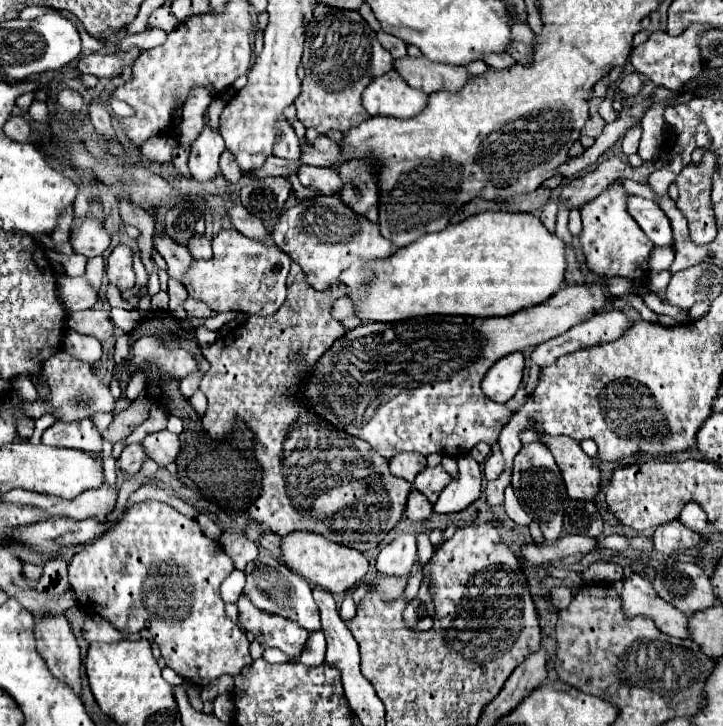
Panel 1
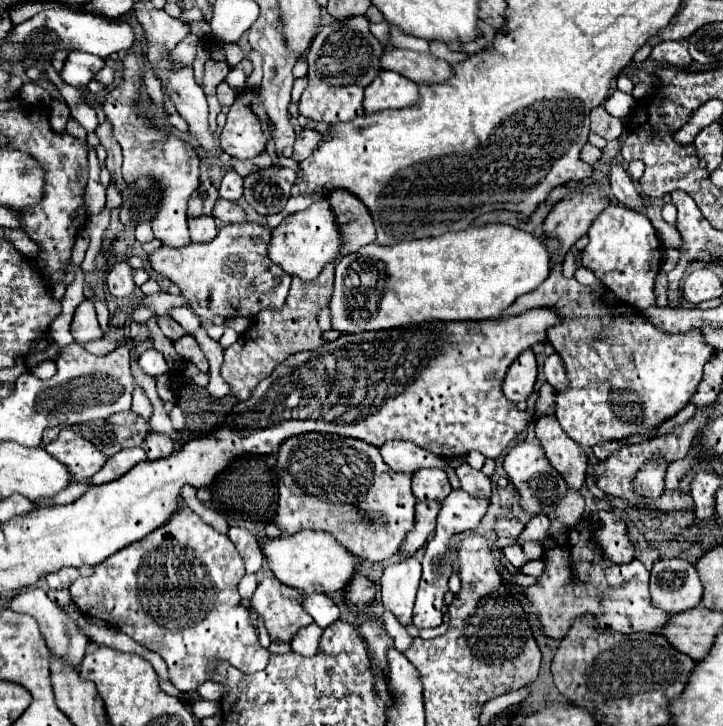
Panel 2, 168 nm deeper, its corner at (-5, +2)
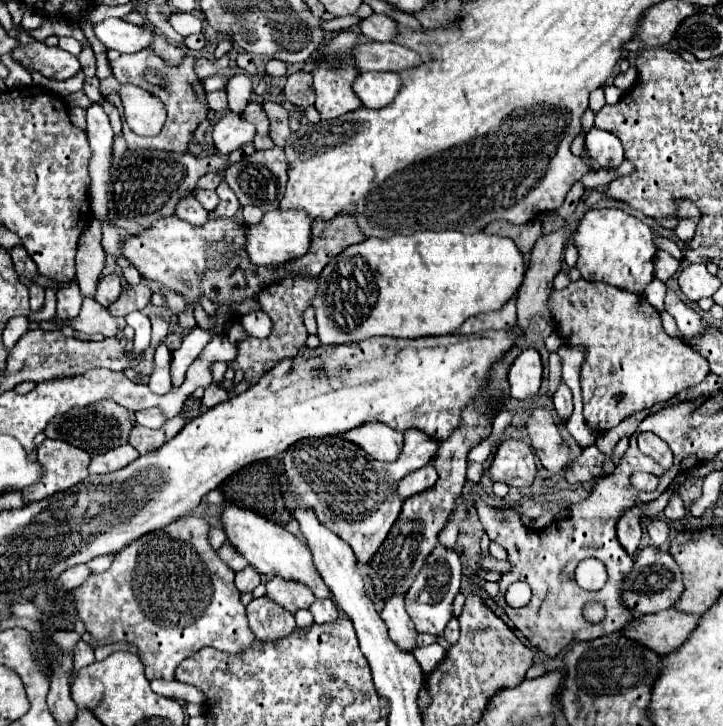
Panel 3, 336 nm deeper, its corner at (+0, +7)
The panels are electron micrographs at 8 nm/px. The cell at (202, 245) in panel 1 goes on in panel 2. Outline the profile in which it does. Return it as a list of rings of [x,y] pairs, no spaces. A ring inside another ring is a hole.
[[[199,217],[199,219],[189,219],[189,235],[193,243],[207,243],[213,241],[217,235],[217,227],[213,217]]]

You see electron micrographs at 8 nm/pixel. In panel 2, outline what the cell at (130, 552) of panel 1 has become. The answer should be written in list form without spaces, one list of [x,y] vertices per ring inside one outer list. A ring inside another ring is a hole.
[[[181,503],[179,513],[173,513],[171,521],[161,525],[161,529],[119,549],[101,565],[95,565],[93,575],[79,577],[69,591],[73,603],[85,615],[107,621],[143,647],[159,653],[169,667],[171,683],[179,691],[191,691],[211,679],[219,661],[227,661],[243,673],[263,671],[269,661],[269,651],[259,645],[257,633],[249,621],[249,609],[241,605],[237,593],[237,583],[243,575],[245,567],[241,555],[229,537],[213,531],[199,515]]]

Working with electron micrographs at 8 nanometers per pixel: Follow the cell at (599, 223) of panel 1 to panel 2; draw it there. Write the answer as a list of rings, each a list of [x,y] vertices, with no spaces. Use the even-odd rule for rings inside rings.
[[[613,201],[589,227],[589,243],[581,253],[581,265],[591,269],[609,291],[635,309],[655,305],[653,281],[661,265],[663,247],[649,217]]]

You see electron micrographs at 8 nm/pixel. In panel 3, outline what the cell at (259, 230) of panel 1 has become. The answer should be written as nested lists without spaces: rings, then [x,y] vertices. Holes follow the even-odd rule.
[[[196,188],[192,194],[196,196],[196,200],[198,200],[208,212],[212,212],[212,210],[216,208],[216,204],[218,204],[218,194],[216,194],[214,190],[200,190],[200,188]]]

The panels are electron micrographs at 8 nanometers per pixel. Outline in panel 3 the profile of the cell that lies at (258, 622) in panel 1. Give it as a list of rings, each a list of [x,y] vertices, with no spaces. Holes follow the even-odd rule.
[[[272,578],[266,584],[266,588],[268,588],[268,596],[292,614],[300,608],[308,608],[312,604],[312,600],[316,600],[316,596],[312,594],[312,590],[308,586],[304,586],[300,582],[284,580],[284,578]]]

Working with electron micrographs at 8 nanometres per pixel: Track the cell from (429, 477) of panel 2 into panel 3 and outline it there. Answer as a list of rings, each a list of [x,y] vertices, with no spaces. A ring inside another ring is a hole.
[[[428,464],[424,468],[404,476],[404,480],[400,480],[400,484],[398,484],[398,496],[402,500],[406,500],[406,498],[410,498],[410,496],[414,496],[418,492],[424,492],[424,490],[432,488],[436,484],[436,480],[438,480],[438,474],[436,474],[434,466]]]

